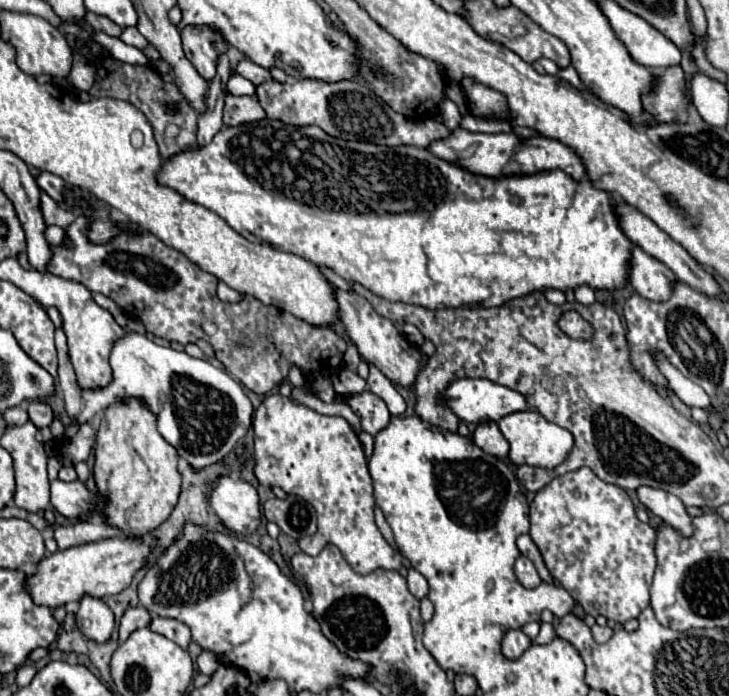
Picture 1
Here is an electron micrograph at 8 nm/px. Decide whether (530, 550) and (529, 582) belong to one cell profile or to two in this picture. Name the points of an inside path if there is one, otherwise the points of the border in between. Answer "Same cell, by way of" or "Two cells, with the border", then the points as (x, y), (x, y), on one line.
Two cells, with the border (521, 555), (526, 556), (526, 558), (529, 558), (534, 563), (543, 581)

